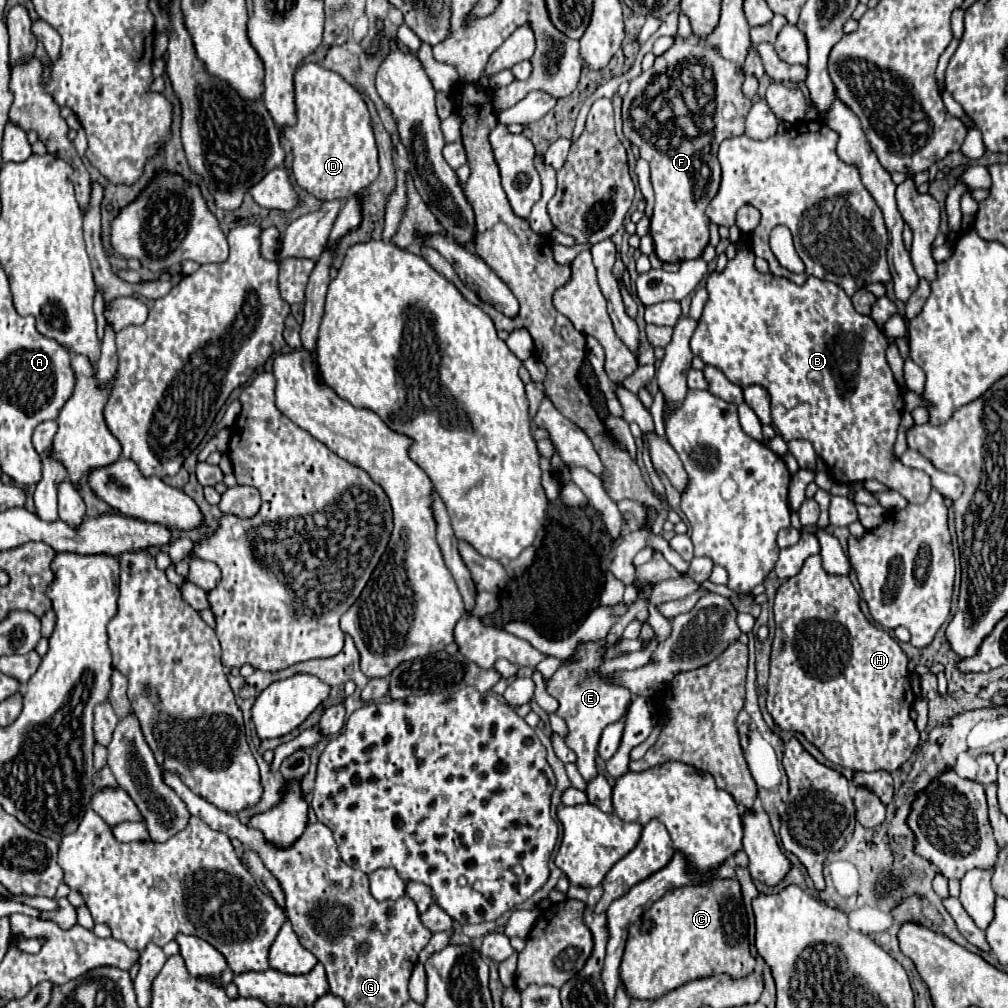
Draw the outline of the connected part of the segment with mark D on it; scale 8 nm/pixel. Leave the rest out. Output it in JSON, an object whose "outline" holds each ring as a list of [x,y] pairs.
{"outline":[[[302,64],[294,76],[296,88],[296,112],[298,122],[294,128],[286,128],[286,140],[294,154],[294,176],[300,188],[318,200],[348,200],[368,184],[372,184],[378,176],[378,152],[370,126],[370,114],[352,84],[348,84],[340,74],[326,70],[318,64]]]}

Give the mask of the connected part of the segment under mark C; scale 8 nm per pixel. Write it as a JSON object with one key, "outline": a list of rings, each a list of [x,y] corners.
{"outline":[[[710,878],[708,882],[702,882],[702,884],[686,884],[686,886],[680,886],[676,890],[668,890],[668,894],[664,894],[658,902],[652,904],[650,910],[646,910],[628,930],[628,940],[626,940],[626,948],[624,948],[624,958],[622,958],[622,966],[620,966],[620,978],[626,986],[626,990],[630,992],[630,996],[634,998],[658,998],[690,980],[696,980],[696,978],[704,978],[704,976],[712,976],[712,974],[730,974],[732,978],[742,978],[746,974],[750,974],[754,970],[754,958],[750,954],[750,948],[748,948],[748,918],[746,918],[746,910],[744,910],[744,902],[742,902],[742,894],[740,894],[740,884],[736,878],[730,878],[730,880],[724,880],[724,878]]]}

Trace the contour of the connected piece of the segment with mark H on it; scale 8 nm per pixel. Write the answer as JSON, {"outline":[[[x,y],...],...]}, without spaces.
{"outline":[[[818,554],[806,558],[802,570],[788,578],[776,594],[774,602],[774,620],[776,620],[776,632],[774,632],[774,660],[776,668],[770,668],[770,680],[768,680],[768,698],[766,698],[766,708],[774,722],[780,726],[780,730],[786,732],[800,732],[806,736],[808,742],[812,742],[830,762],[838,766],[846,766],[850,770],[862,770],[862,772],[874,772],[874,770],[886,770],[894,772],[898,770],[916,750],[920,732],[916,730],[914,720],[910,718],[910,710],[914,706],[914,692],[910,686],[910,670],[908,670],[908,656],[902,652],[898,642],[882,628],[878,628],[874,622],[870,622],[862,610],[860,610],[860,596],[854,590],[852,582],[846,576],[832,576],[822,568],[822,558]]]}

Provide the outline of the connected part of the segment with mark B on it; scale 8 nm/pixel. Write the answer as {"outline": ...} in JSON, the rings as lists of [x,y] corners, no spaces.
{"outline":[[[744,248],[728,262],[724,272],[708,276],[706,288],[708,302],[690,340],[692,354],[700,356],[704,364],[720,368],[730,382],[742,388],[748,384],[764,386],[772,398],[772,424],[778,434],[786,442],[794,438],[812,442],[836,482],[848,484],[874,478],[900,492],[910,504],[922,504],[928,498],[932,488],[928,474],[892,458],[892,446],[902,420],[902,398],[884,356],[886,336],[870,316],[854,310],[852,300],[840,286],[814,276],[798,286],[786,278],[760,274],[754,268],[754,254],[750,248]]]}

